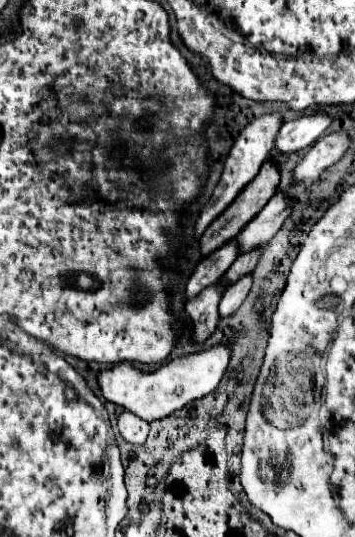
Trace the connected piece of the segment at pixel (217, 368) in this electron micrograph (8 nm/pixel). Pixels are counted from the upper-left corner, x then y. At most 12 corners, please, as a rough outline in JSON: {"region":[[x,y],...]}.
{"region":[[229,342],[173,358],[151,374],[99,374],[109,402],[147,422],[213,392]]}

